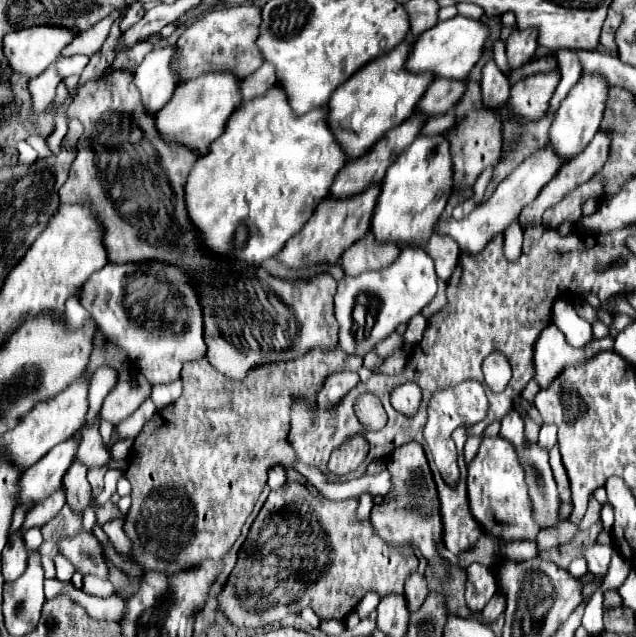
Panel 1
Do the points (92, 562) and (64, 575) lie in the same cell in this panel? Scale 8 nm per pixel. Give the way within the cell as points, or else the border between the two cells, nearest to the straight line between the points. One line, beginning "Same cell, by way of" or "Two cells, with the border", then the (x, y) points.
Two cells, with the border (59, 552), (61, 552), (65, 557), (68, 557), (68, 560), (71, 561), (71, 563), (75, 566), (76, 570)

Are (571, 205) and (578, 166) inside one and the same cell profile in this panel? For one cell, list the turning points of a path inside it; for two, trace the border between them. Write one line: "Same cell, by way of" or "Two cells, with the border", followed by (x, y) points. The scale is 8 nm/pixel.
Two cells, with the border (542, 225), (543, 213), (548, 208), (558, 205), (565, 198), (565, 195), (568, 195), (581, 185)

